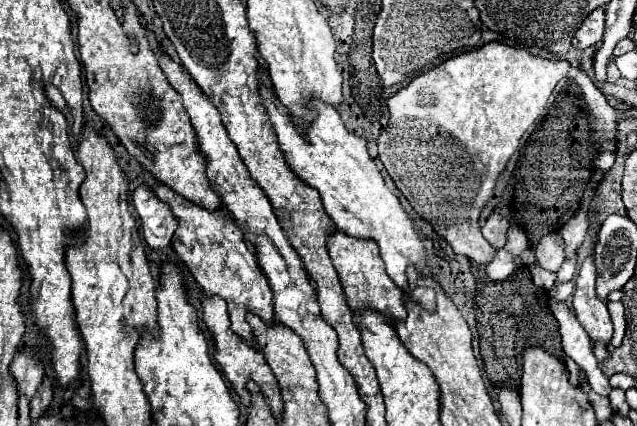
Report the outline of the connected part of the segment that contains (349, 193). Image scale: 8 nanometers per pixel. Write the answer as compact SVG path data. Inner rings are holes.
M263 66L257 68L257 80L259 80L259 102L271 120L271 126L277 134L279 148L295 178L299 178L307 186L313 186L321 194L325 212L329 214L329 218L335 222L339 230L357 238L373 238L379 244L381 258L385 262L391 280L401 290L411 292L411 296L417 298L417 302L421 302L423 308L431 310L435 306L435 292L431 288L409 290L407 276L405 276L405 268L409 264L415 264L421 274L431 276L431 272L425 270L425 266L421 264L425 260L423 244L415 234L409 216L401 208L399 198L385 186L381 172L377 170L375 162L367 152L365 138L347 132L339 112L331 104L325 104L321 100L311 102L311 108L317 112L317 116L315 120L309 122L307 130L301 130L293 122L291 114L279 110L277 106L279 100L273 88L269 86L269 74Z

